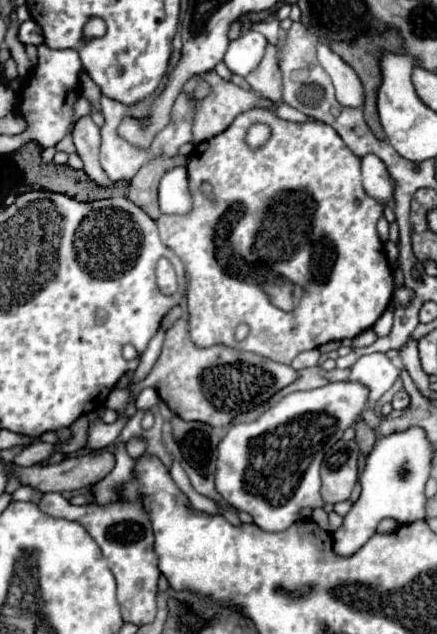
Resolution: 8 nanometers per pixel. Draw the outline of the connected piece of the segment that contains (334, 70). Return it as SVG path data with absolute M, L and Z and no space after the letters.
M317 43L317 59L335 85L337 101L345 107L363 107L363 85L357 73L325 43Z

